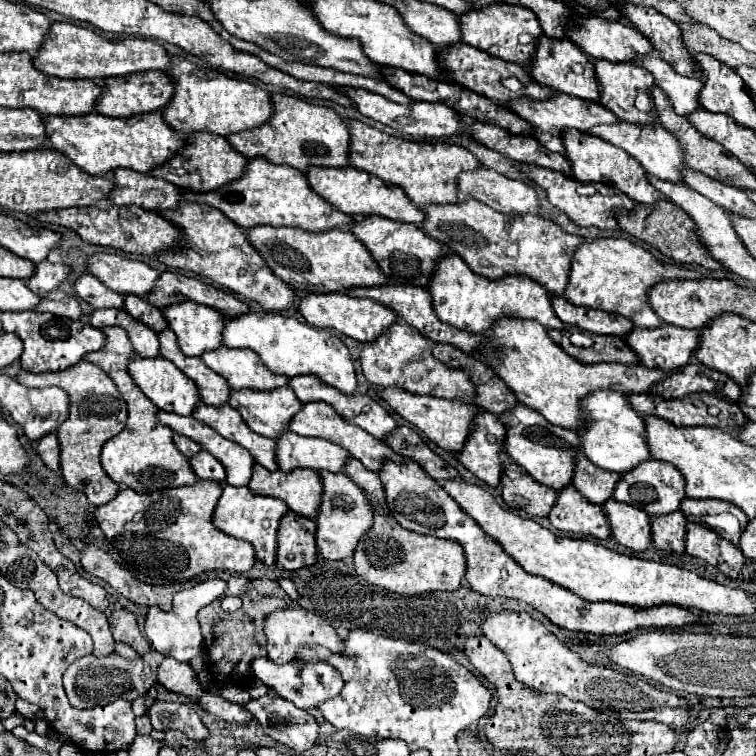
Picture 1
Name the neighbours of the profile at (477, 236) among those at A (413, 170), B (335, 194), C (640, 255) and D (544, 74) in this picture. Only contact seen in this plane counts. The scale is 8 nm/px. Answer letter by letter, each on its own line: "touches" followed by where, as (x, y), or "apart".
A: touches (441, 204)
B: touches (424, 216)
C: touches (571, 265)
D: apart

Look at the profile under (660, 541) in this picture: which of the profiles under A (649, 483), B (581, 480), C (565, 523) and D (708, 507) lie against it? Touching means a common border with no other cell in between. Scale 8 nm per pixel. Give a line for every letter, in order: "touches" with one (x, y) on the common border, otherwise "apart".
A: touches (665, 514)
B: apart
C: apart
D: touches (684, 515)

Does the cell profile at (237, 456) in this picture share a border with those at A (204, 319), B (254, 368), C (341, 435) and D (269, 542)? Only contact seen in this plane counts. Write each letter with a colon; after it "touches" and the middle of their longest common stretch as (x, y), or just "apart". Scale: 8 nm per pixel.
A: apart
B: apart
C: apart
D: touches (235, 486)

